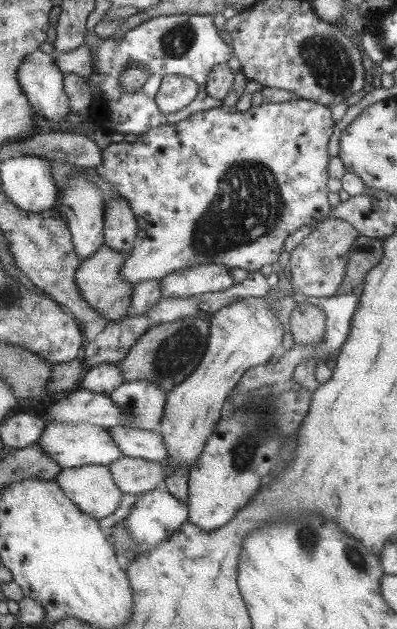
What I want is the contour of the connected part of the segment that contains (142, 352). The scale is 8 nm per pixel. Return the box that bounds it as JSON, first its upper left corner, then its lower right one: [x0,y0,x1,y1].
[121,317,211,393]

